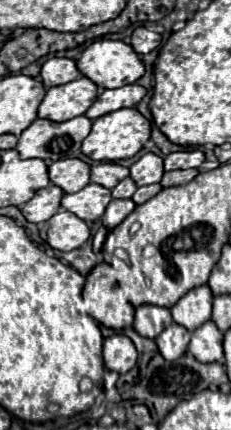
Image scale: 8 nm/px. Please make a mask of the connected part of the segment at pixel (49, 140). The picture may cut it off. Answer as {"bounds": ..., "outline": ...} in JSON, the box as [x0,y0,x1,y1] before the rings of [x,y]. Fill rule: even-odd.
{"bounds":[17,116,91,160],"outline":[[[77,116],[67,122],[53,122],[37,118],[21,136],[17,152],[21,158],[61,160],[61,158],[85,158],[81,154],[81,142],[91,132],[91,120]]]}

